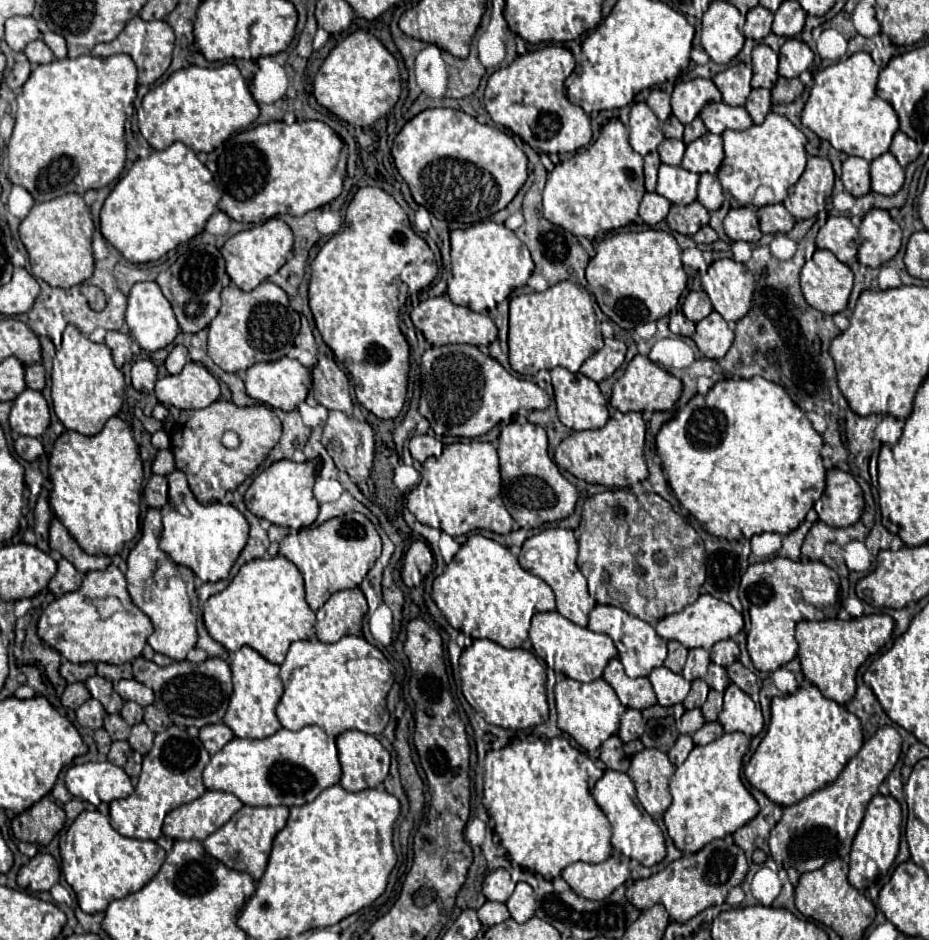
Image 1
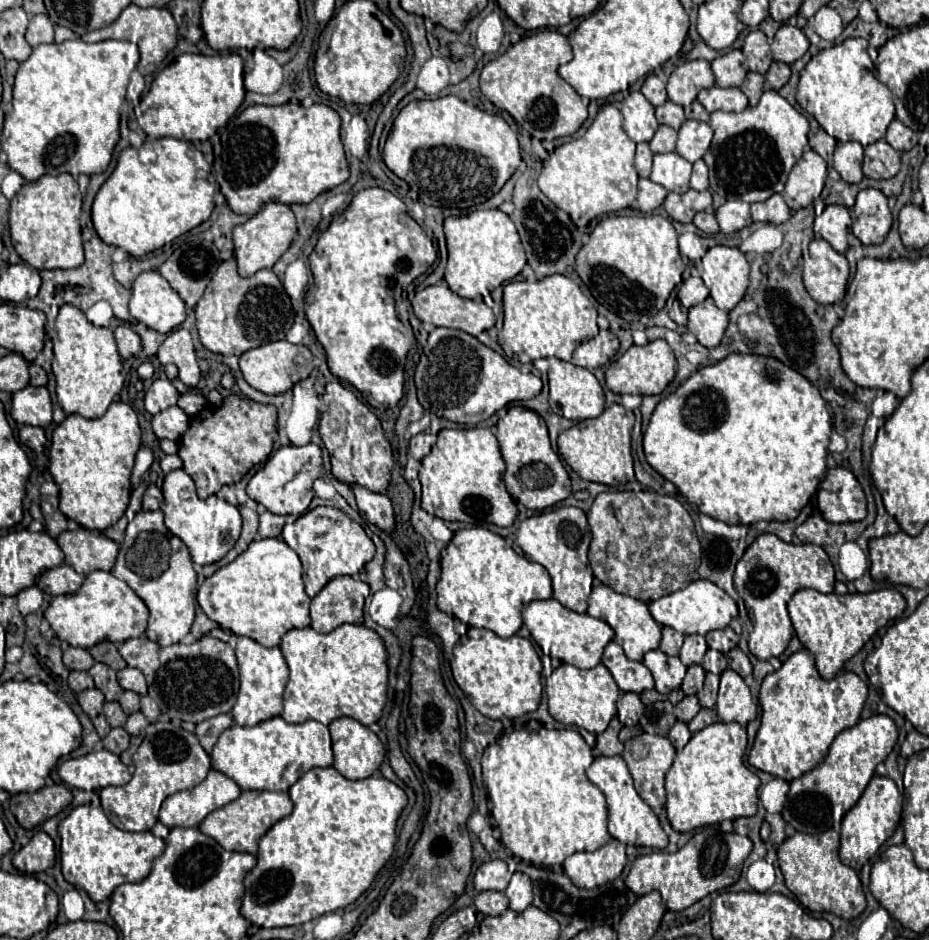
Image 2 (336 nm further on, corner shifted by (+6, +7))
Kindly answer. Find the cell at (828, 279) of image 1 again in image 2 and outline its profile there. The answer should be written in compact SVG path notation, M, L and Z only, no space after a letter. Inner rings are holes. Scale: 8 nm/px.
M814 238L808 246L808 260L804 262L804 286L808 290L808 294L820 302L820 304L836 304L842 302L846 292L846 284L848 284L848 276L850 276L850 266L844 254L836 252L826 240L822 238Z

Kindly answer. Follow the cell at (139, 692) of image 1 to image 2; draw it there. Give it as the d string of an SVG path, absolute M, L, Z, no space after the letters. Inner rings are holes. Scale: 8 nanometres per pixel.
M124 668L118 672L118 682L124 690L132 690L136 694L146 694L146 680L138 668Z

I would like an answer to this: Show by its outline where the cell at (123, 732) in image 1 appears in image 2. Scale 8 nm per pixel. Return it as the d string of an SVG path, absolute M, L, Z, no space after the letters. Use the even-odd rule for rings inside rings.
M106 702L104 704L104 714L106 714L108 724L112 728L124 726L124 722L126 722L126 714L124 714L124 710L122 710L122 706L118 702Z

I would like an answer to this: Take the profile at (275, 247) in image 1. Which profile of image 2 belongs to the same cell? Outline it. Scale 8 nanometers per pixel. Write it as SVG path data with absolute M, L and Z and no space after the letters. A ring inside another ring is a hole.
M268 202L264 210L260 210L256 216L252 216L248 222L234 228L234 256L238 262L240 276L252 276L254 272L262 268L272 268L276 260L290 248L294 236L296 236L296 218L288 204L280 202Z

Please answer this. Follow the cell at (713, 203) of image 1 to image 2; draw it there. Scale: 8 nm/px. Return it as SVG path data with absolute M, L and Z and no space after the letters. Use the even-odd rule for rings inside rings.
M704 160L694 162L692 180L690 180L690 188L694 188L694 190L708 190L708 168L706 168Z

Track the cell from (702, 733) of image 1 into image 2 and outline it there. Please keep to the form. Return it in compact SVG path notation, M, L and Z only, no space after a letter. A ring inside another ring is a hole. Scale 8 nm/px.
M702 708L702 710L688 722L688 728L690 728L692 732L698 732L698 730L702 730L702 728L714 724L714 722L718 722L716 710L714 710L714 708Z

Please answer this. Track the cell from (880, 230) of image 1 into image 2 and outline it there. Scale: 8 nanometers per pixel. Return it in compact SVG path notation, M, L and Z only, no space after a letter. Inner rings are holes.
M876 188L860 190L856 196L856 206L850 208L850 214L852 214L852 234L856 230L856 238L862 244L884 242L892 226L892 212L888 208L886 196L880 190Z

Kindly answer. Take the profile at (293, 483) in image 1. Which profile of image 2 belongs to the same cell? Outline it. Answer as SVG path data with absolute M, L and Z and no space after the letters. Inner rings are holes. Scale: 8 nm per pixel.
M316 444L306 446L280 446L266 464L252 476L246 486L246 492L258 504L264 504L272 514L294 514L300 516L308 510L310 500L314 498L312 484L322 476L322 450Z

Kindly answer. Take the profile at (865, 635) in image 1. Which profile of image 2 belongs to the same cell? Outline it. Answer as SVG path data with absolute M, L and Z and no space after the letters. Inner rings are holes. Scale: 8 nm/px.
M896 588L856 594L820 594L816 590L798 590L788 602L788 612L800 642L814 654L816 668L822 678L834 678L844 662L848 662L880 628L896 620L906 608L904 596Z

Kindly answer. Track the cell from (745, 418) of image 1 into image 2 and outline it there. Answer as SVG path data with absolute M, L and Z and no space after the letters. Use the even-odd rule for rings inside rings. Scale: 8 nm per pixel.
M734 352L734 354L728 354L724 360L720 360L718 364L698 368L696 374L692 374L676 392L672 392L668 398L658 402L658 406L654 408L654 414L650 418L650 424L644 432L644 454L646 454L648 464L660 476L670 480L680 490L680 494L684 494L690 504L696 504L700 508L700 512L706 516L712 516L726 524L746 524L746 526L760 522L760 520L786 522L786 520L794 520L800 514L800 510L816 494L820 476L822 478L826 476L826 456L828 456L830 432L832 432L832 416L828 412L828 406L826 406L824 398L820 396L818 388L814 384L810 384L800 372L796 372L794 368L782 364L780 360L776 360L772 356Z

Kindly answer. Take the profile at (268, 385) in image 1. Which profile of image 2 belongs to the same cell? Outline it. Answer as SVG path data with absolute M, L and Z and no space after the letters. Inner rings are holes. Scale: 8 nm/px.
M278 340L278 342L270 342L270 344L264 344L264 346L258 346L254 350L244 352L240 356L240 370L242 370L244 380L252 388L256 388L264 394L284 394L294 384L308 378L308 374L312 372L312 354L302 344L296 346L296 344L290 344L286 340Z

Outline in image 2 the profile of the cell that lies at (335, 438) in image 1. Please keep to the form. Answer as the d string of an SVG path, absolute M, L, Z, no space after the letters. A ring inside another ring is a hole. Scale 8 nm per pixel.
M354 484L352 490L354 490L354 496L356 496L358 508L366 514L366 518L374 526L384 530L386 534L392 534L396 530L396 524L394 524L394 508L392 508L390 498L384 496L384 494L370 492L370 490L366 490L358 484Z

